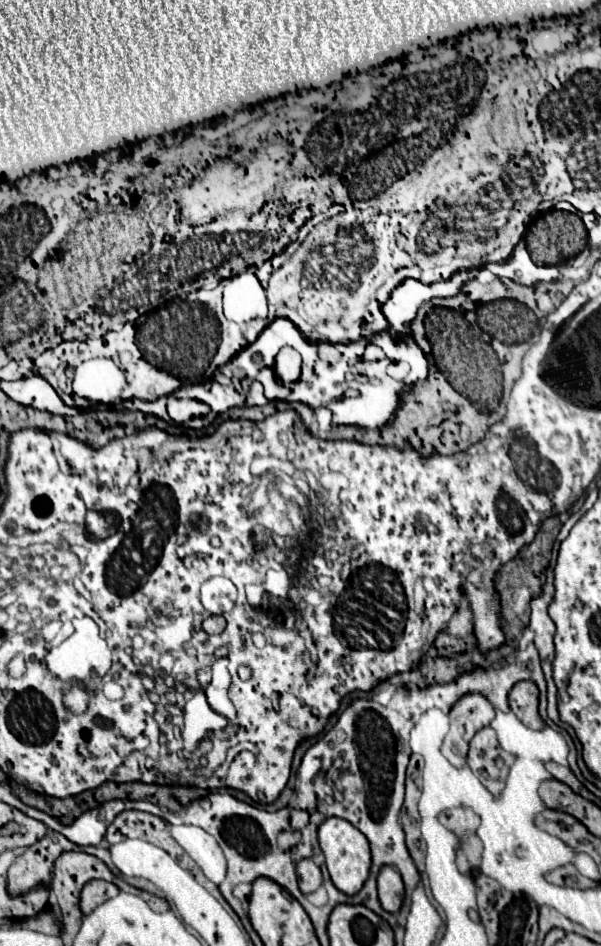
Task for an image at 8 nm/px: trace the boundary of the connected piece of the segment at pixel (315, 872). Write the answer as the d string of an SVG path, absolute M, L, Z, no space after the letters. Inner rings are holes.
M310 858L300 860L296 866L296 872L298 872L298 884L300 884L302 894L310 894L320 888L322 874L320 874L320 868Z

